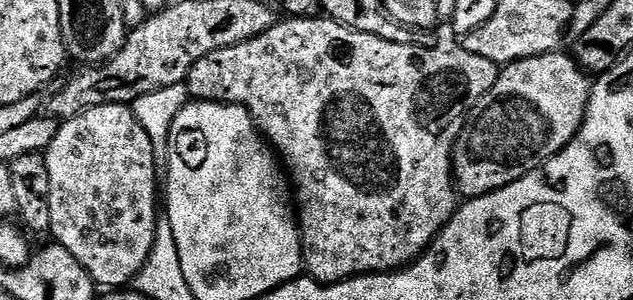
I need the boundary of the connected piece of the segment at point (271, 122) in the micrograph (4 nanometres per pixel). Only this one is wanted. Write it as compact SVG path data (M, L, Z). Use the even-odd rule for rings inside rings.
M289 16L278 20L270 30L243 44L231 44L231 48L219 48L219 52L203 56L203 60L199 60L191 68L187 85L190 99L229 102L232 106L244 106L249 111L265 141L279 155L291 179L291 186L295 191L295 206L299 211L304 269L308 277L317 282L332 284L356 278L359 274L387 274L391 270L399 270L410 262L417 261L440 235L441 229L457 213L459 205L459 191L453 180L453 147L469 119L469 111L477 105L477 101L487 96L487 92L491 92L498 73L498 63L483 60L483 56L475 56L475 52L467 52L461 44L457 44L457 52L439 52L439 44L391 44L387 40L379 40L379 36L374 34L347 28L328 16Z

